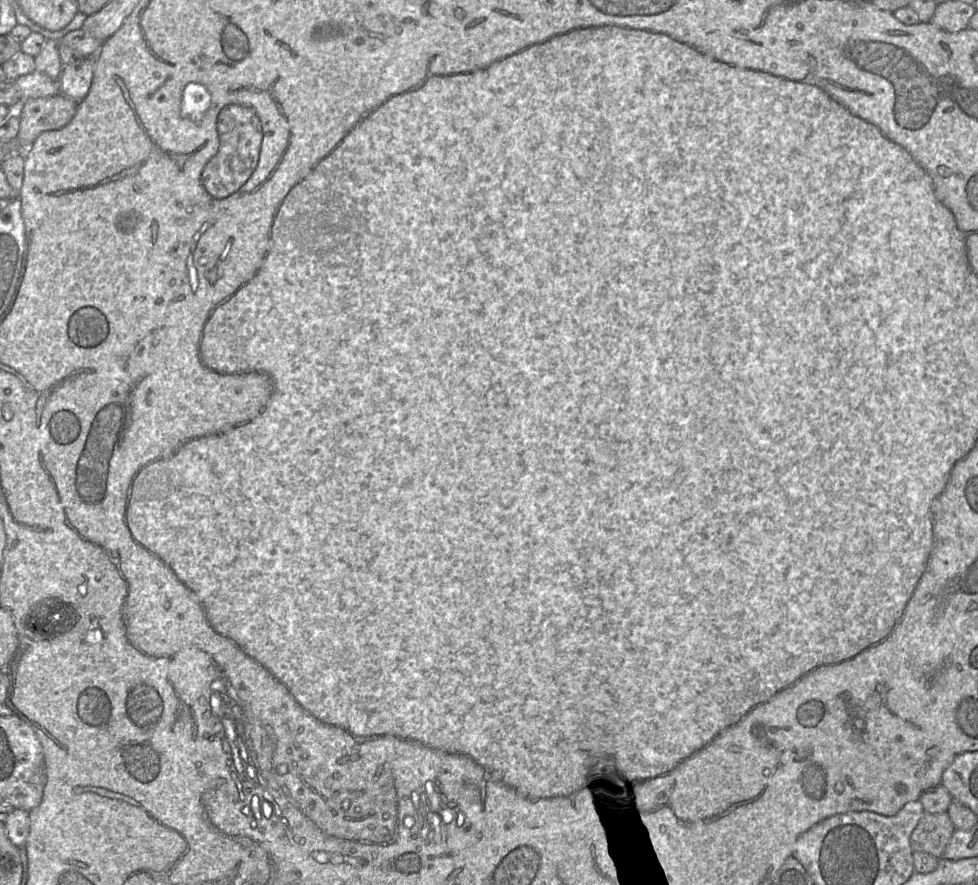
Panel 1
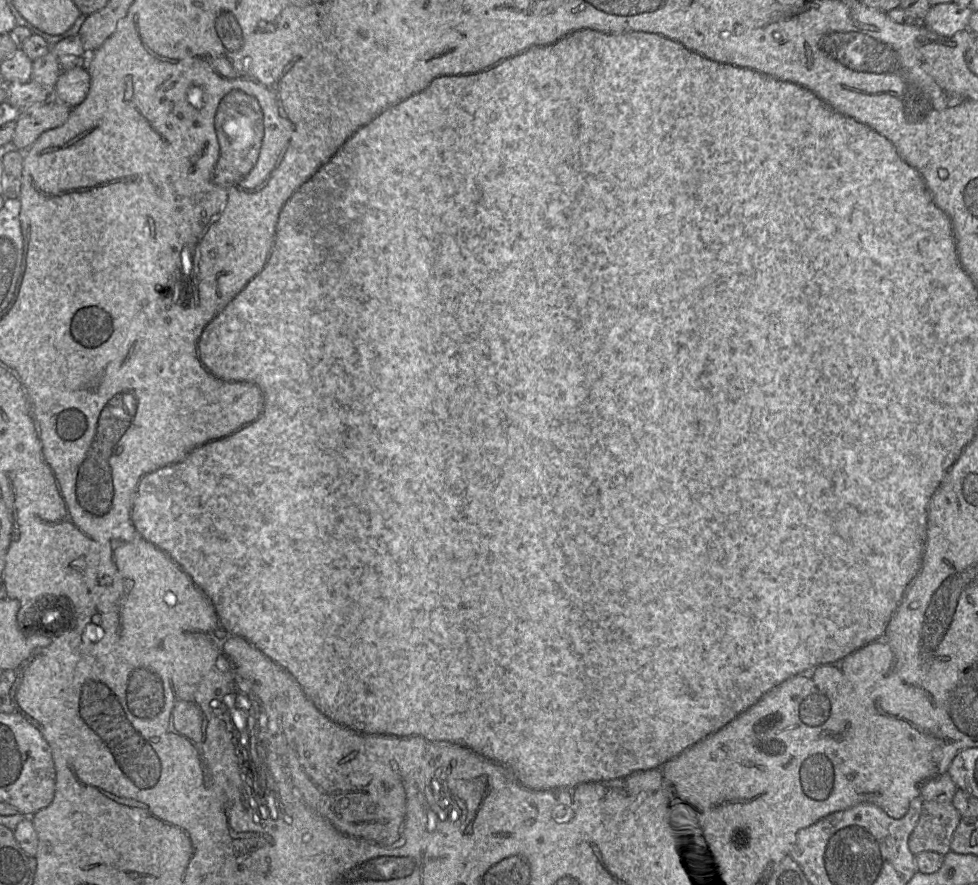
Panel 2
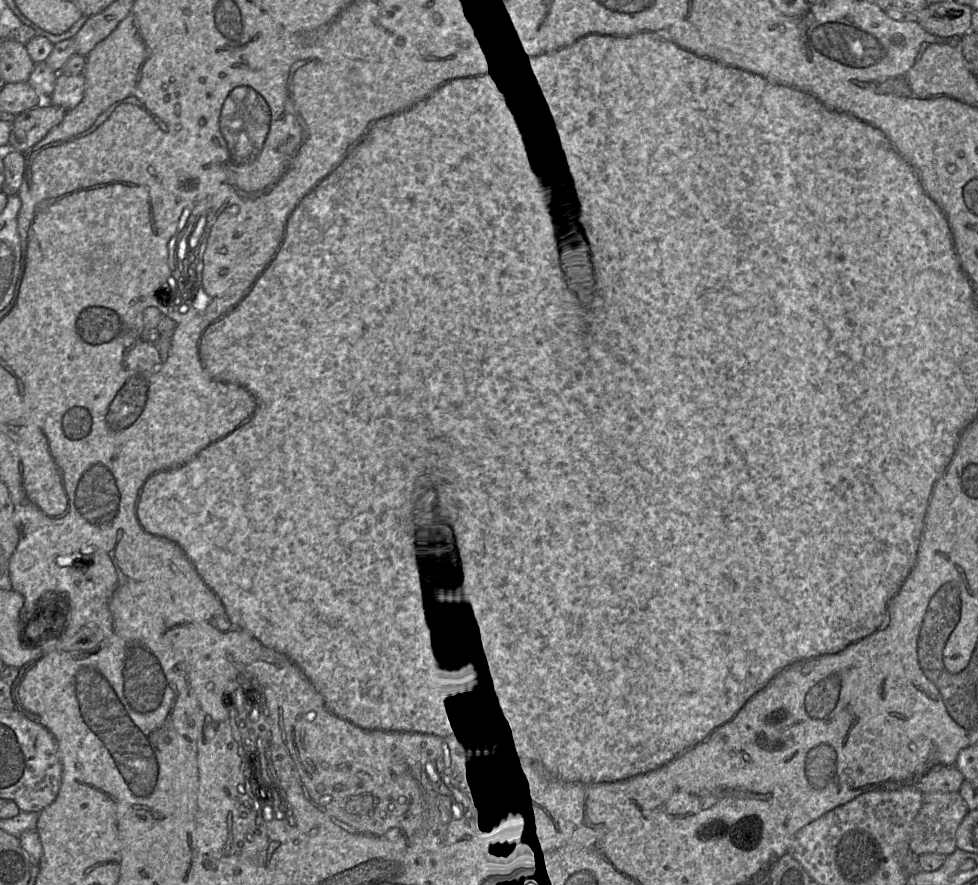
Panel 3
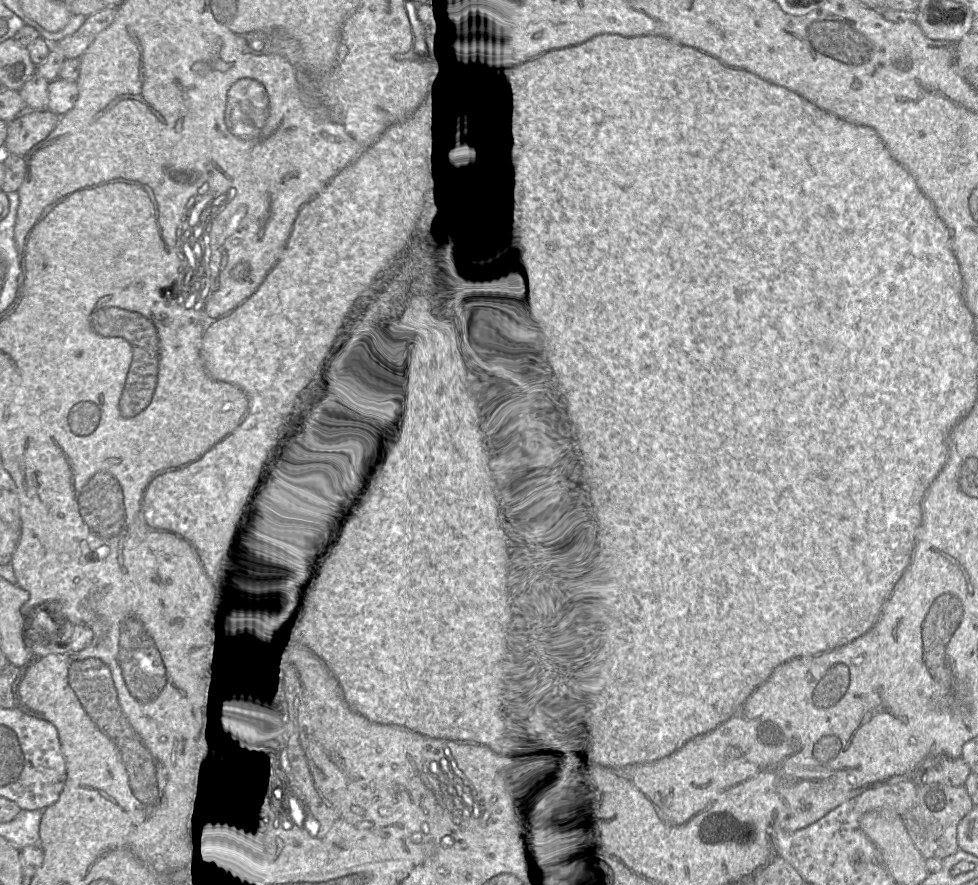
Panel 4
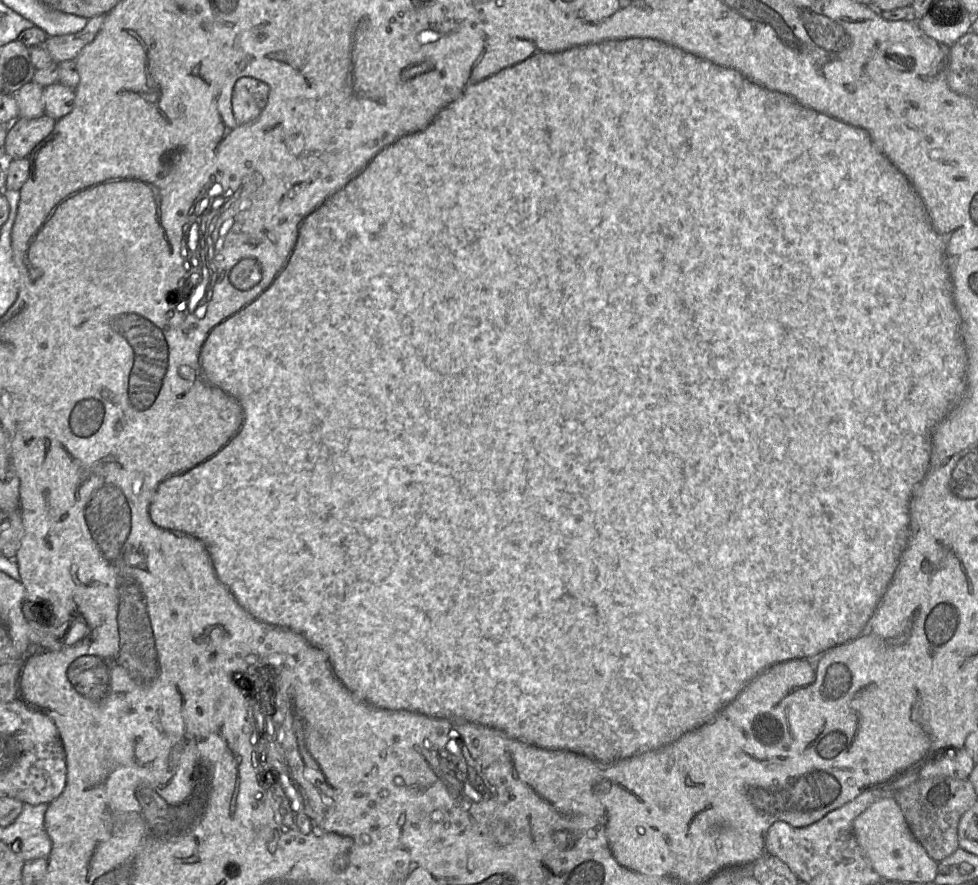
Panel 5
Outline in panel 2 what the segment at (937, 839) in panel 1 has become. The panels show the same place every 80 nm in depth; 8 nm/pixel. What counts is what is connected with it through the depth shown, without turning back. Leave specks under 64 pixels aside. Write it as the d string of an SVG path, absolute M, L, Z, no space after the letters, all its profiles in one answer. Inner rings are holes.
M924 801L920 818L909 837L910 851L914 855L924 851L946 855L961 819L952 802Z

